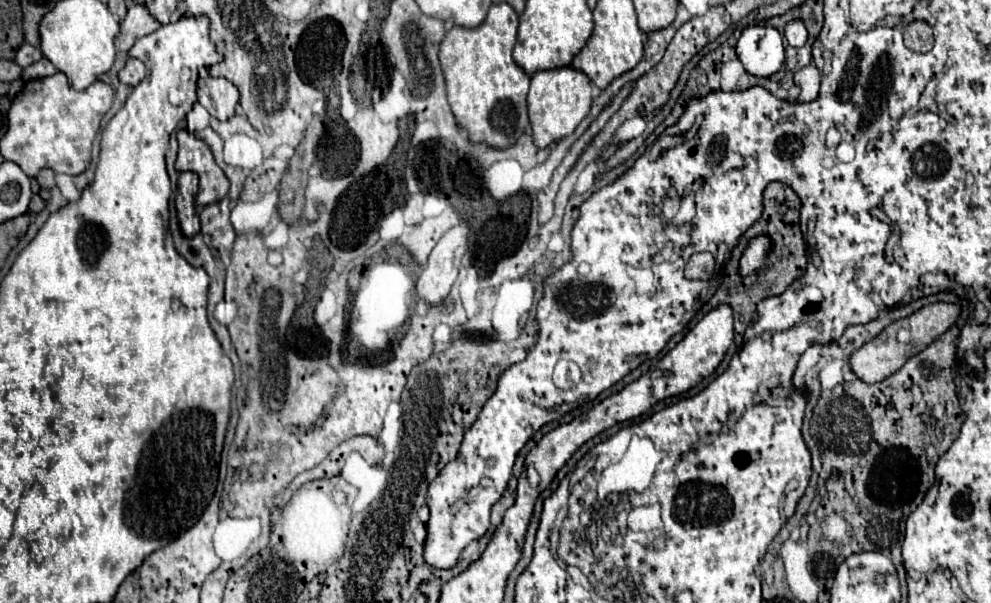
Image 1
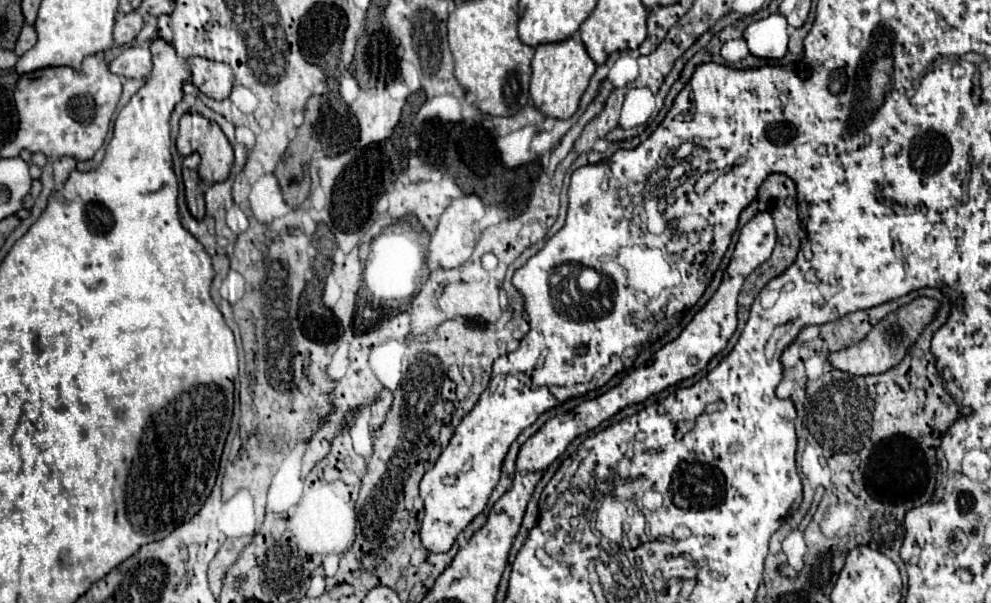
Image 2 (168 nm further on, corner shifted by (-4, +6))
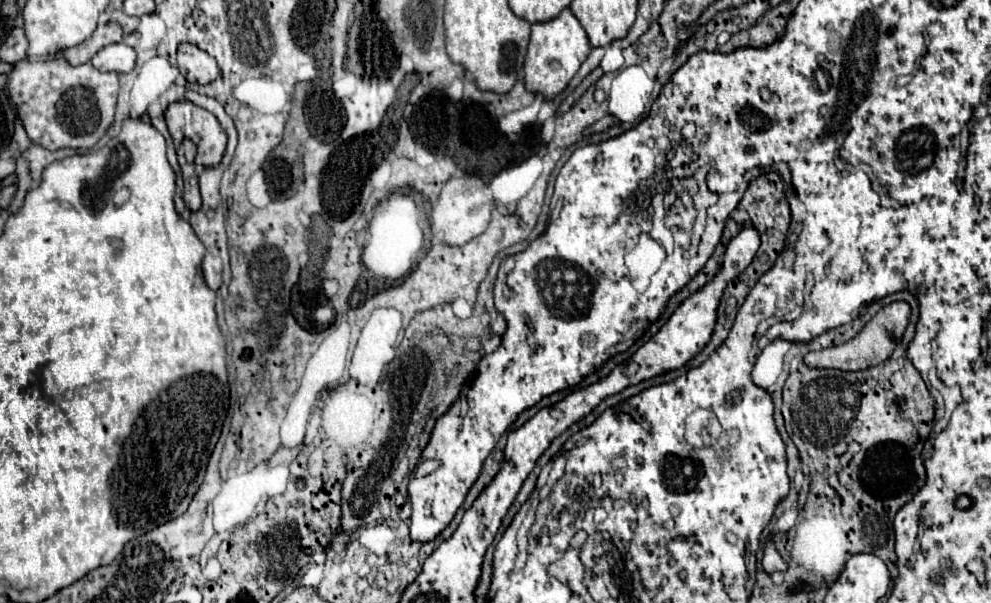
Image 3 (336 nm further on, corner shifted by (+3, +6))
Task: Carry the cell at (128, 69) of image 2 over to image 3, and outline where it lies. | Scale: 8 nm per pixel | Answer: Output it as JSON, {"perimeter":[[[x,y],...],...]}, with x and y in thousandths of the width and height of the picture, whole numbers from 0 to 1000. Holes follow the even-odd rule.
{"perimeter":[[[112,73],[110,80],[104,80],[102,86],[98,86],[92,100],[92,106],[100,116],[100,119],[132,119],[136,113],[136,100],[138,90],[132,76],[126,73]]]}

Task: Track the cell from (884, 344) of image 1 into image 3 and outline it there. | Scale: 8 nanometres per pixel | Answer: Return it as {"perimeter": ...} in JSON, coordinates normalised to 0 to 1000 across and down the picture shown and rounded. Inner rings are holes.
{"perimeter":[[[899,501],[893,511],[889,511],[861,564],[857,564],[845,577],[816,584],[812,590],[812,604],[818,610],[847,610],[847,614],[875,614],[875,610],[887,607],[901,587],[903,567],[911,557],[913,544],[917,537],[917,527],[919,527],[919,511],[915,501]]]}

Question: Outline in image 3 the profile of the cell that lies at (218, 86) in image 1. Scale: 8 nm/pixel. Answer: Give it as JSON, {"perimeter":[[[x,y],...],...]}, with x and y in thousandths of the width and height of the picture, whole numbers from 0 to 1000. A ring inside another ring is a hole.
{"perimeter":[[[183,73],[179,83],[179,113],[193,139],[213,139],[221,129],[223,116],[215,93],[209,86],[203,86],[195,73]]]}

